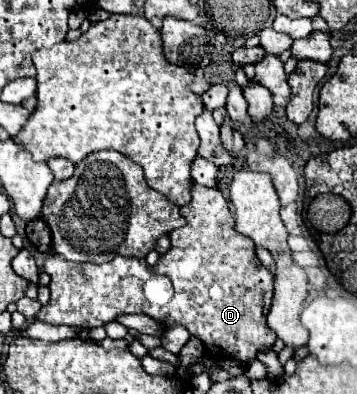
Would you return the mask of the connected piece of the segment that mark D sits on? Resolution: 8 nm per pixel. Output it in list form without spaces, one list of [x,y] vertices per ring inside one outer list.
[[[200,184],[192,186],[192,202],[180,208],[180,216],[186,218],[182,228],[172,230],[170,250],[158,258],[154,266],[148,266],[146,258],[116,256],[104,264],[92,262],[68,262],[60,256],[50,256],[44,264],[44,272],[50,280],[50,304],[38,312],[38,320],[48,324],[66,324],[84,330],[106,326],[122,314],[146,314],[154,318],[164,330],[172,326],[184,326],[192,336],[200,338],[214,358],[232,358],[240,364],[256,360],[258,352],[268,352],[274,346],[276,334],[266,324],[268,302],[266,294],[274,288],[274,276],[260,264],[254,252],[254,242],[234,232],[234,216],[228,202],[216,188]]]

